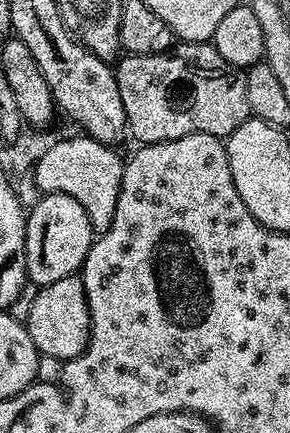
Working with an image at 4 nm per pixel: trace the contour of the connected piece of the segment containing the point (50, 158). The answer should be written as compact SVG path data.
M77 133L71 139L58 139L43 155L35 158L32 174L39 192L47 195L67 195L76 197L88 213L88 221L96 233L110 228L116 213L116 203L120 197L122 184L123 156L118 156L113 146L93 139L91 135Z

